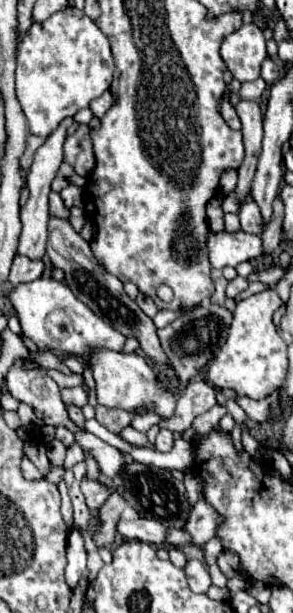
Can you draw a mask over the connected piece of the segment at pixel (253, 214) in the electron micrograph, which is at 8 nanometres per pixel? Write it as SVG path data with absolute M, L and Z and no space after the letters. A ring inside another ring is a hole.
M246 200L238 212L240 216L240 224L242 230L248 234L262 234L264 232L264 222L262 222L262 214L258 210L258 204L254 200Z

